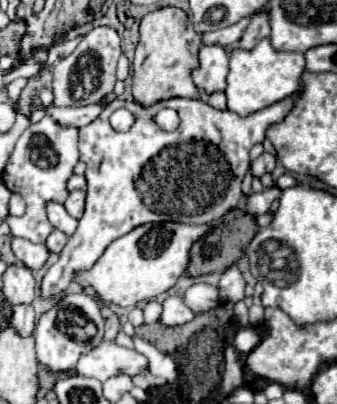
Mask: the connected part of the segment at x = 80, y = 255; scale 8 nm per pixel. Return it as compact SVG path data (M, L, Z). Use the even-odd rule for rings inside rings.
M296 90L292 96L244 118L234 116L230 110L214 110L202 100L186 98L170 98L150 108L124 100L110 102L96 120L78 128L80 160L88 166L86 212L60 252L58 262L46 272L42 294L60 294L74 280L74 272L92 268L110 242L140 224L166 220L206 224L216 222L234 210L242 198L240 186L250 166L250 148L264 142L268 126L286 118L300 92L302 90ZM118 108L130 110L136 118L128 132L116 132L108 122L110 114ZM162 108L178 112L180 124L174 132L164 132L154 120Z

